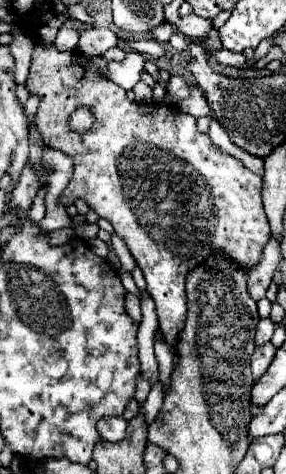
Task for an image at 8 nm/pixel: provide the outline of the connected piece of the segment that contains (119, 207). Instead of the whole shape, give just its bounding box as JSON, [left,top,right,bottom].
[26,42,270,348]

